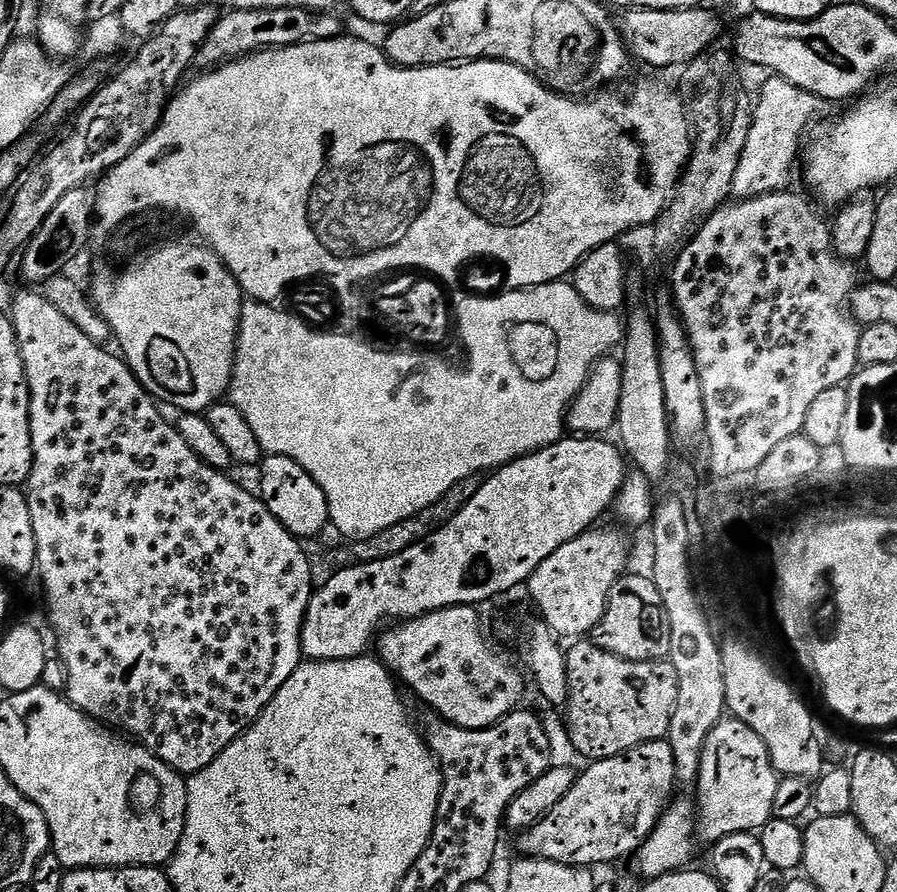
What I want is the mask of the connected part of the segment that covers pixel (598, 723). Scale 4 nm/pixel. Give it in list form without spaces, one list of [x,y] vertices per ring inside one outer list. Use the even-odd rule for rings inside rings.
[[[588,638],[573,644],[576,645],[566,652],[566,728],[568,724],[568,740],[585,756],[585,761],[625,756],[646,742],[665,739],[678,702],[678,674],[674,666],[667,659],[634,662],[618,658]]]

